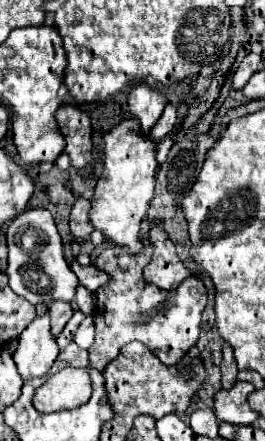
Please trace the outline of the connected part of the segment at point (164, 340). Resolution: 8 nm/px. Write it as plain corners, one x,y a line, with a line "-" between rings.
107,247
95,258
93,265
107,271
109,283
97,293
95,305
95,343
89,347
89,367
105,371
105,367
119,355
121,347
131,341
145,343
155,357
165,365
175,365
197,343
201,331
201,313
207,305
207,289
195,275
181,283
181,289
163,291
143,279
143,269
151,261
153,247
131,253
123,247

